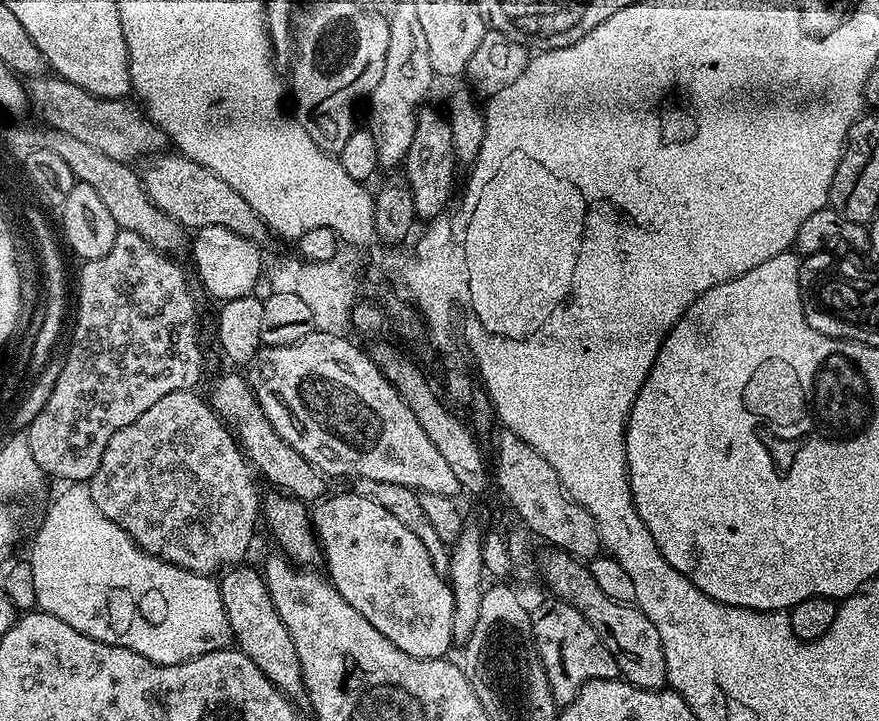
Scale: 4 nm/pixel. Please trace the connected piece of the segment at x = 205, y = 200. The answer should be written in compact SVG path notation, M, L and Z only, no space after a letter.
M157 154L143 165L144 170L142 168L144 189L146 194L150 194L158 210L170 214L170 218L174 218L186 230L226 226L226 230L234 230L234 234L244 236L248 240L263 241L266 229L262 218L258 218L250 202L246 202L246 198L242 198L242 194L238 194L234 186L222 182L218 174L206 170L206 166L198 166L198 162L190 158L179 154L168 155Z

